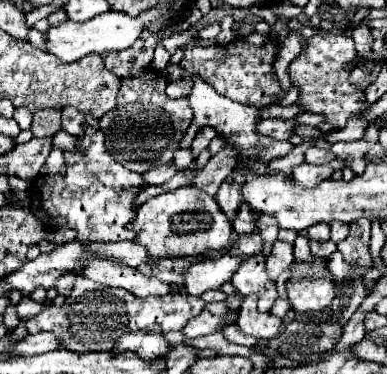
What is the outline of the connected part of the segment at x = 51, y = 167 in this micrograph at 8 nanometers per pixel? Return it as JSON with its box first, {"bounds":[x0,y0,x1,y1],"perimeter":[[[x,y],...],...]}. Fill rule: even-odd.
{"bounds":[42,149,66,175],"perimeter":[[[52,149],[50,157],[46,159],[44,167],[42,167],[42,173],[44,175],[56,175],[56,173],[64,173],[66,171],[66,163],[64,163],[64,157],[62,157],[62,151],[60,149]]]}

